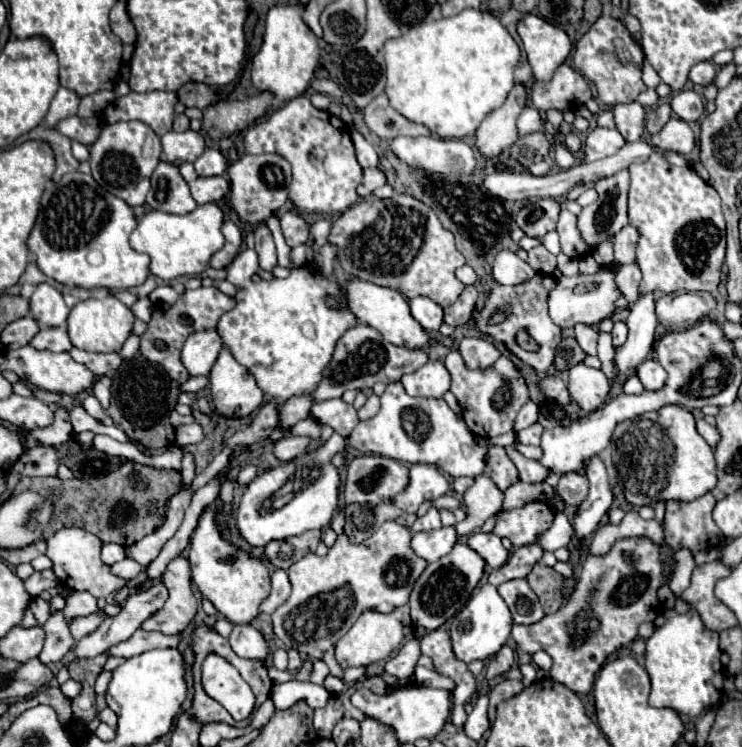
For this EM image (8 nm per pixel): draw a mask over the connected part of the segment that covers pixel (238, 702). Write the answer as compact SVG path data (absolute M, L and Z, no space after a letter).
M211 653L203 661L203 689L219 701L235 721L247 719L253 711L255 695L251 687L241 679L239 671L219 655Z

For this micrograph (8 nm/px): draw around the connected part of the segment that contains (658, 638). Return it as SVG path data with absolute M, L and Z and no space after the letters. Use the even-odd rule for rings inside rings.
M665 609L665 625L647 639L645 669L651 677L649 703L653 707L671 707L677 713L697 717L721 699L721 681L726 667L719 663L719 635L709 631L695 611L685 615Z

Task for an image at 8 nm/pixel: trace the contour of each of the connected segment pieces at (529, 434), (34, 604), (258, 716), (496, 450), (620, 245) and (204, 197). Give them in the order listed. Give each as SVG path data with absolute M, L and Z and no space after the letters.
M539 423L523 429L517 433L517 441L523 443L523 445L539 445L541 441L541 433L543 433L543 427Z
M35 597L35 599L31 601L29 609L33 611L33 615L35 615L35 619L37 619L39 625L43 625L43 623L49 619L49 603L45 603L41 597Z
M267 699L255 713L253 713L253 729L261 729L269 723L269 719L273 717L275 713L275 705L271 699Z
M491 447L485 457L485 475L501 489L507 491L511 485L519 481L517 467L507 457L503 447Z
M631 223L625 225L625 229L621 229L621 233L615 235L615 261L625 265L635 261L635 247L637 247L637 227L633 227Z
M225 175L219 177L197 177L193 183L189 183L193 199L203 205L203 203L215 203L223 199L229 193L229 179Z

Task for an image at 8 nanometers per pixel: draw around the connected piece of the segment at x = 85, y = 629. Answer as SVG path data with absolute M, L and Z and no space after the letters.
M97 609L95 613L91 613L89 617L73 617L73 621L69 621L69 625L71 625L71 635L79 641L79 639L83 639L83 637L87 637L89 633L93 633L99 625L101 625L101 621L105 621L105 617L107 617L107 613L103 611L103 609Z

